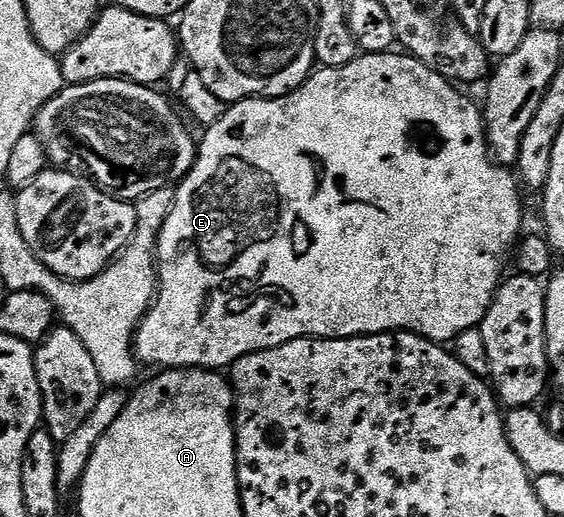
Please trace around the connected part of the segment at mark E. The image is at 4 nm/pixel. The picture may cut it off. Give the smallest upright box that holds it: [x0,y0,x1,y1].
[132,53,523,369]

